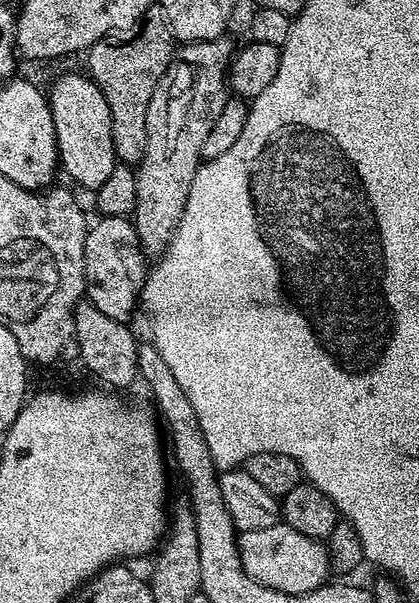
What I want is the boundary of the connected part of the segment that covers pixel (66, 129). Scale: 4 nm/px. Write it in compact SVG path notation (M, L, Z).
M69 72L54 82L53 89L48 89L47 99L55 122L60 171L66 172L81 188L96 190L103 186L111 170L119 166L111 138L111 110L107 98L103 98L103 90L88 75Z

